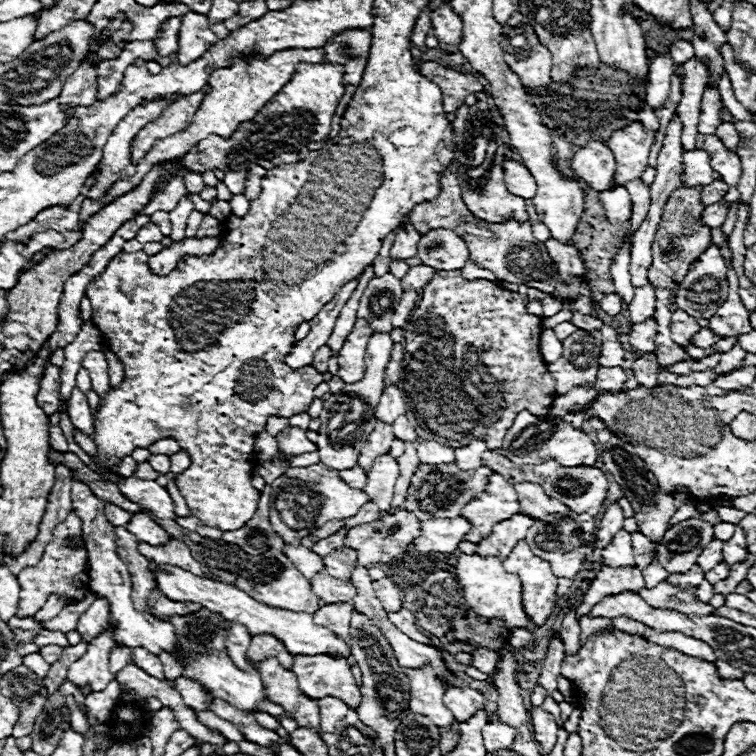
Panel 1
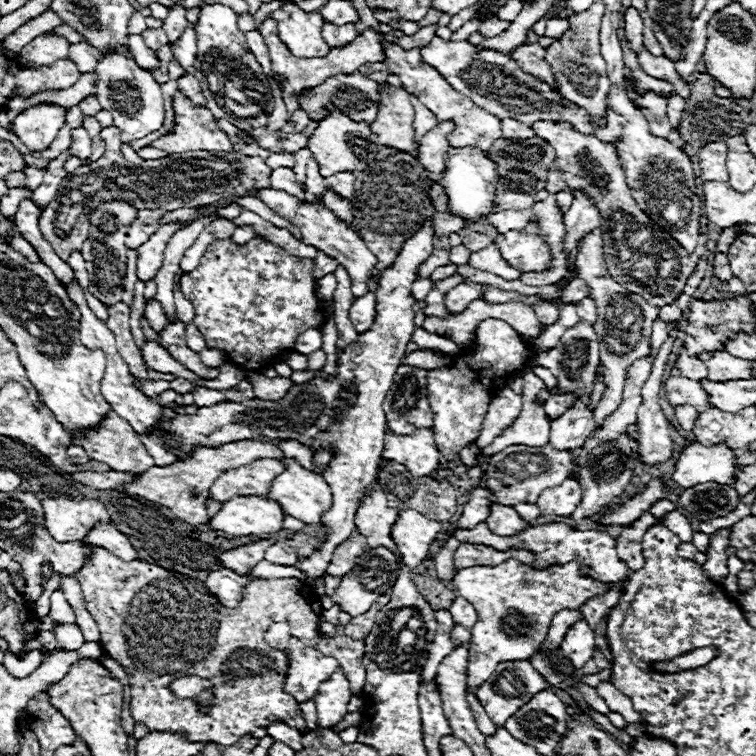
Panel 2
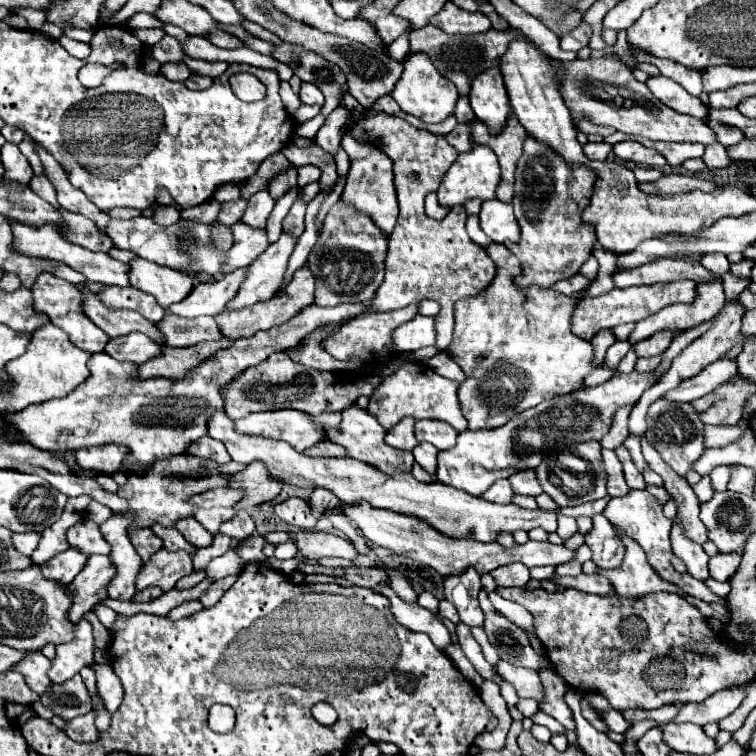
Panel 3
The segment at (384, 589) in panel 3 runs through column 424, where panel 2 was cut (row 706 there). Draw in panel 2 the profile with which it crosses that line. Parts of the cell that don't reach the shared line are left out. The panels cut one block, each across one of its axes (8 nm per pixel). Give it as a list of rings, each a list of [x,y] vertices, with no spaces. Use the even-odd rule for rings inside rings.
[[[600,684],[600,686],[596,688],[596,692],[606,700],[608,708],[610,708],[612,712],[622,714],[624,720],[626,720],[628,724],[632,724],[632,722],[640,722],[640,720],[642,720],[640,714],[634,710],[632,700],[630,700],[626,694],[622,694],[616,686],[612,686],[612,684]]]

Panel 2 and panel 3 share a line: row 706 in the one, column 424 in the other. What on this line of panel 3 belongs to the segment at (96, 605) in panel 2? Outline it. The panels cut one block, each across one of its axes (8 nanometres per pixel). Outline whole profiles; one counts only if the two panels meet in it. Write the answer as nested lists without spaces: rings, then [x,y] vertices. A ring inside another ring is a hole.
[[[376,114],[372,118],[356,116],[350,124],[350,132],[356,138],[380,144],[380,150],[394,160],[394,182],[398,192],[400,216],[394,232],[390,234],[388,256],[386,256],[386,278],[376,292],[372,304],[374,312],[388,312],[416,304],[424,298],[436,300],[440,312],[436,318],[436,346],[446,350],[452,342],[452,306],[456,300],[466,296],[478,296],[490,286],[496,276],[496,266],[488,258],[486,250],[474,244],[464,228],[466,210],[456,206],[444,220],[432,220],[424,212],[424,198],[432,190],[438,190],[442,176],[456,160],[458,152],[448,146],[440,134],[418,130],[402,118]]]

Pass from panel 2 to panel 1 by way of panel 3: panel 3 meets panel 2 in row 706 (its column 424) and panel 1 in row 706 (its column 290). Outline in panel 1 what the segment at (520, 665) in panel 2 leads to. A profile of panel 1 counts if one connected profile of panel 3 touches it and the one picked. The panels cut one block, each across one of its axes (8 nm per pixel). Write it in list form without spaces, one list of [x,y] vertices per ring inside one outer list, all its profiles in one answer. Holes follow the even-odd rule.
[[[450,686],[442,700],[444,700],[446,708],[454,714],[456,722],[464,722],[470,716],[474,716],[474,712],[484,710],[484,696],[472,688]]]

